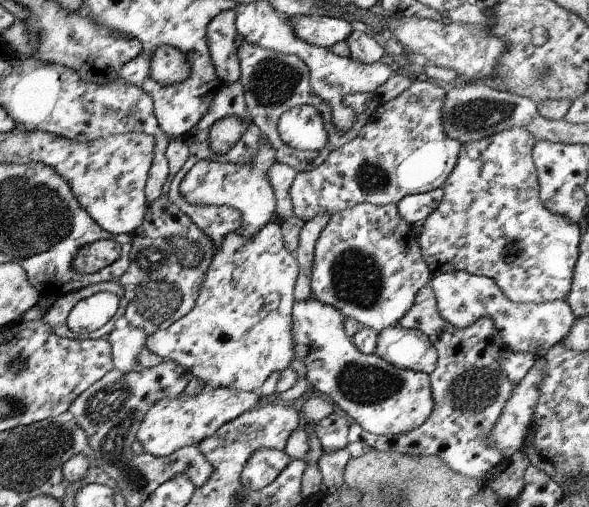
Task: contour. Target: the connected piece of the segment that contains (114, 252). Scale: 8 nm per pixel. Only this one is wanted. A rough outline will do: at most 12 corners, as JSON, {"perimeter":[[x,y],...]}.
{"perimeter":[[96,240],[76,250],[72,270],[92,274],[110,266],[120,244]]}

